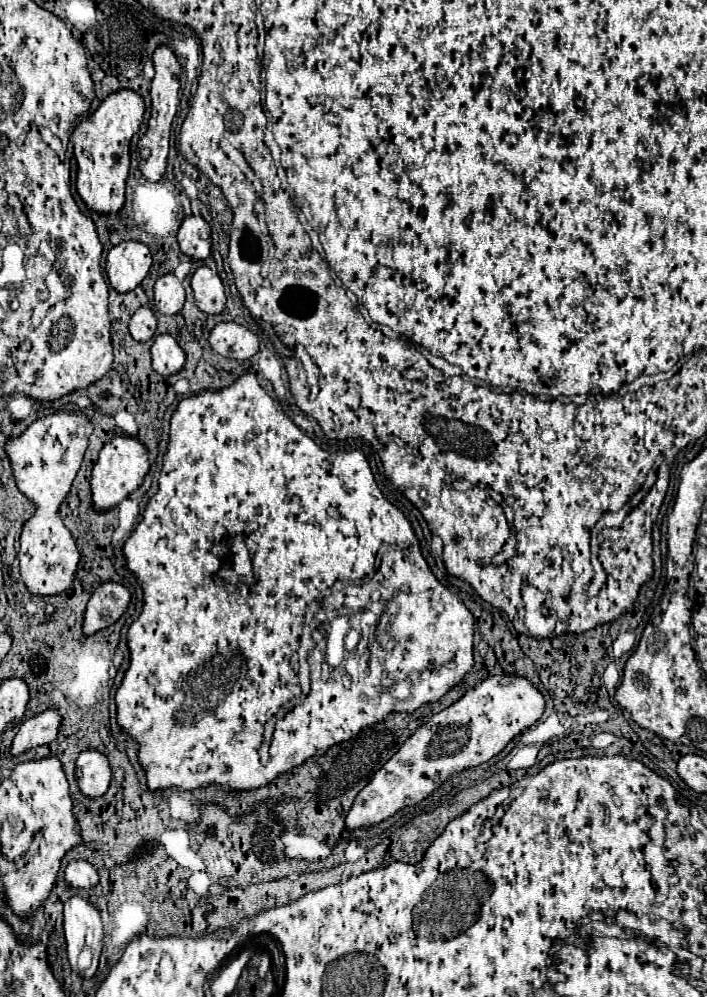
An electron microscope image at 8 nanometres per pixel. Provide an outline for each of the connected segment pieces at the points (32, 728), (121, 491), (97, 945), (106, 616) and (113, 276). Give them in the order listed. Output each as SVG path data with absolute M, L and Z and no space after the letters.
M45 710L29 720L25 720L11 744L11 756L19 756L31 748L51 744L57 738L57 728L61 718L57 710Z
M115 436L111 442L103 446L99 452L99 460L95 462L91 470L91 504L97 512L107 512L115 508L123 498L127 498L131 492L135 492L149 470L149 458L145 446L137 438L129 436Z
M71 896L65 902L65 910L63 910L63 930L65 930L67 958L71 968L75 970L79 952L83 948L89 948L93 954L93 962L83 972L83 978L93 978L103 946L103 924L99 910L81 896Z
M107 582L99 586L85 608L83 616L83 634L89 636L89 632L99 632L113 622L119 620L119 616L127 610L127 604L131 600L131 594L125 586Z
M121 242L113 246L105 260L105 270L111 288L125 294L137 288L151 268L151 252L141 242Z

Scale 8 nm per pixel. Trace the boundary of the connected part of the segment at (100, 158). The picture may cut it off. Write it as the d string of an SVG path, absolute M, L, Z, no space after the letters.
M119 90L107 96L101 106L73 132L77 160L77 194L99 214L115 214L125 204L125 180L129 174L129 144L143 122L145 104L133 90Z

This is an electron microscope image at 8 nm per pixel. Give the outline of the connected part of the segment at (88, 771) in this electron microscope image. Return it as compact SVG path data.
M83 750L75 762L75 776L83 796L99 798L107 792L111 768L107 756L97 750Z

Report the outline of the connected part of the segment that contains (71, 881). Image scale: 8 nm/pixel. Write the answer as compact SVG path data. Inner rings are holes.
M73 860L65 868L65 882L71 888L93 888L99 882L99 876L89 862Z

